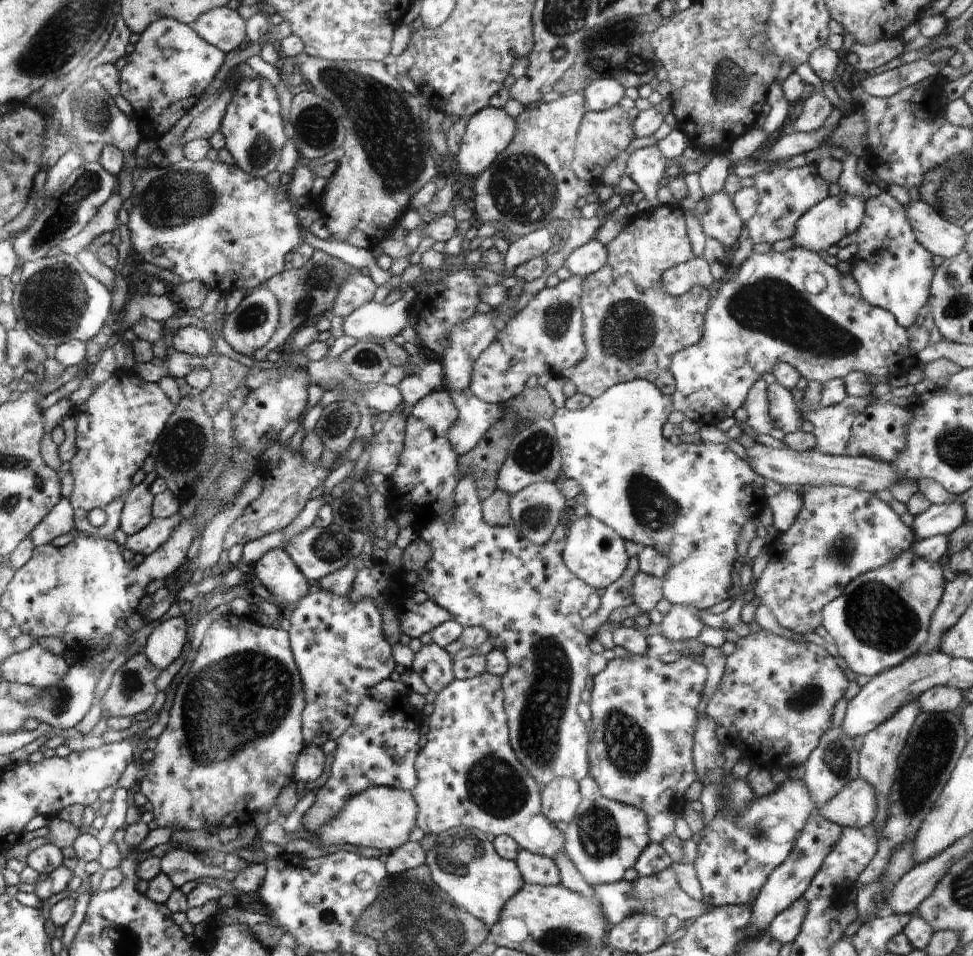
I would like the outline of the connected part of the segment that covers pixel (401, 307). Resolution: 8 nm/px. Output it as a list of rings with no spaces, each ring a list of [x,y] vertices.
[[[404,298],[394,304],[368,302],[344,319],[344,333],[358,340],[393,338],[409,324],[411,306]]]

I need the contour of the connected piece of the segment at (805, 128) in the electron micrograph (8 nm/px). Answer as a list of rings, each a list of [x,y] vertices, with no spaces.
[[[816,92],[804,102],[802,114],[794,122],[794,130],[799,133],[810,133],[822,128],[832,112],[832,106],[822,92]]]

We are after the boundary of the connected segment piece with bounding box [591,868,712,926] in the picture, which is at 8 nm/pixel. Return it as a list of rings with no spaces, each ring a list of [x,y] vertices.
[[[671,868],[654,876],[640,877],[633,882],[620,880],[612,882],[612,884],[598,884],[598,886],[591,886],[591,888],[593,889],[593,898],[600,904],[600,910],[606,916],[610,926],[620,924],[630,914],[652,914],[664,921],[670,915],[674,915],[680,921],[688,921],[696,920],[704,912],[712,910],[708,904],[690,898],[680,888],[676,874]]]

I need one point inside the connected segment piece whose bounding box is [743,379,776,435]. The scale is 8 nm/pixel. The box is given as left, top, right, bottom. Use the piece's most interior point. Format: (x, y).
(759, 421)

